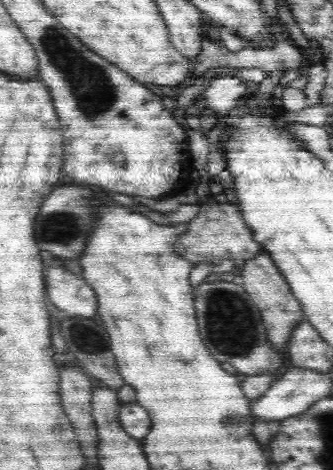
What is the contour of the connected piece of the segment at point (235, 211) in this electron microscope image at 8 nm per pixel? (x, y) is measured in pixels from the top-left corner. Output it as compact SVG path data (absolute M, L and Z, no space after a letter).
M208 196L199 202L199 206L199 214L187 223L187 230L175 240L174 250L182 259L196 266L199 263L222 262L225 259L241 259L247 262L260 254L261 245L253 239L253 231L247 227L237 203Z

